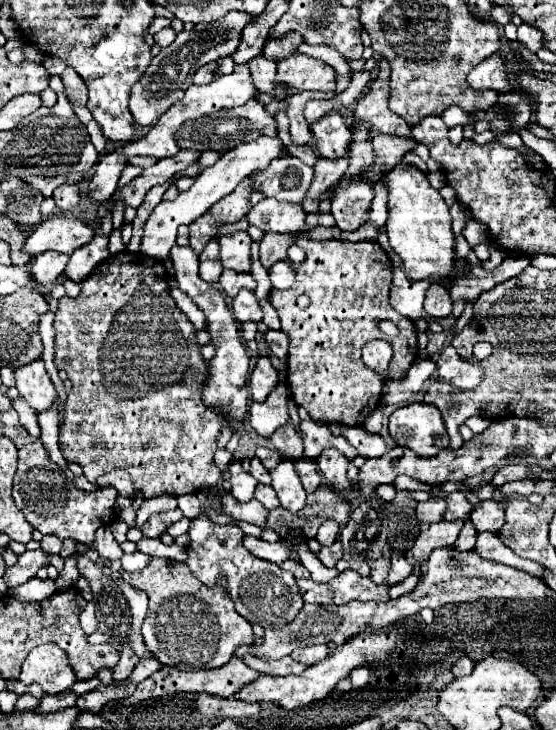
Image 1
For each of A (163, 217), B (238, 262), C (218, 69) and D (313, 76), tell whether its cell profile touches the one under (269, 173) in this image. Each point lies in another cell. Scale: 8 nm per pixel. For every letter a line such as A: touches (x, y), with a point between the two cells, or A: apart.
A: touches (265, 167)
B: apart
C: apart
D: apart

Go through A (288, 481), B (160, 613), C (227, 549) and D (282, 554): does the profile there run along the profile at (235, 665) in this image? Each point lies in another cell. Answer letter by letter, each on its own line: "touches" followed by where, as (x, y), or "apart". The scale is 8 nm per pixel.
A: apart
B: touches (197, 669)
C: apart
D: apart

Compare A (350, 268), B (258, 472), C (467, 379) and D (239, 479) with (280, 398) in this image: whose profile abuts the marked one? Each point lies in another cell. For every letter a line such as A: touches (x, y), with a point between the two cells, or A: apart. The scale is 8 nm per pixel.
A: touches (288, 388)
B: apart
C: apart
D: apart

